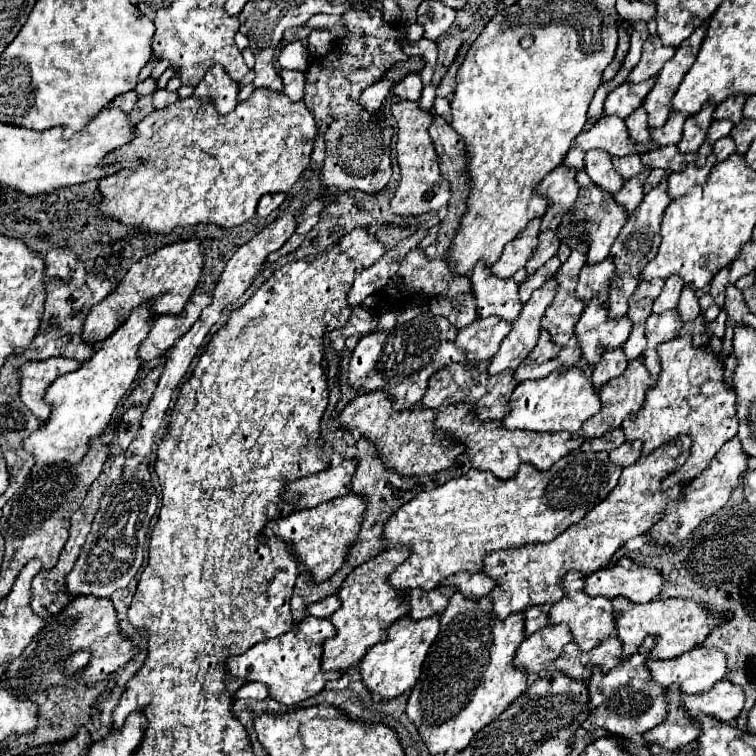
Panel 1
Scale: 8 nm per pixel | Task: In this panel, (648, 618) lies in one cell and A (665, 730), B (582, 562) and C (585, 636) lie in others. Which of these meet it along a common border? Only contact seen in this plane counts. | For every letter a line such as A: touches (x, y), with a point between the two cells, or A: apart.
A: apart
B: apart
C: touches (615, 615)

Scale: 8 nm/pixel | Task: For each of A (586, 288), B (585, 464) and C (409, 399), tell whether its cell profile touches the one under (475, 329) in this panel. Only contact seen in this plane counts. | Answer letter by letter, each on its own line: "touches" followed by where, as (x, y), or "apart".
A: apart
B: apart
C: touches (460, 348)

